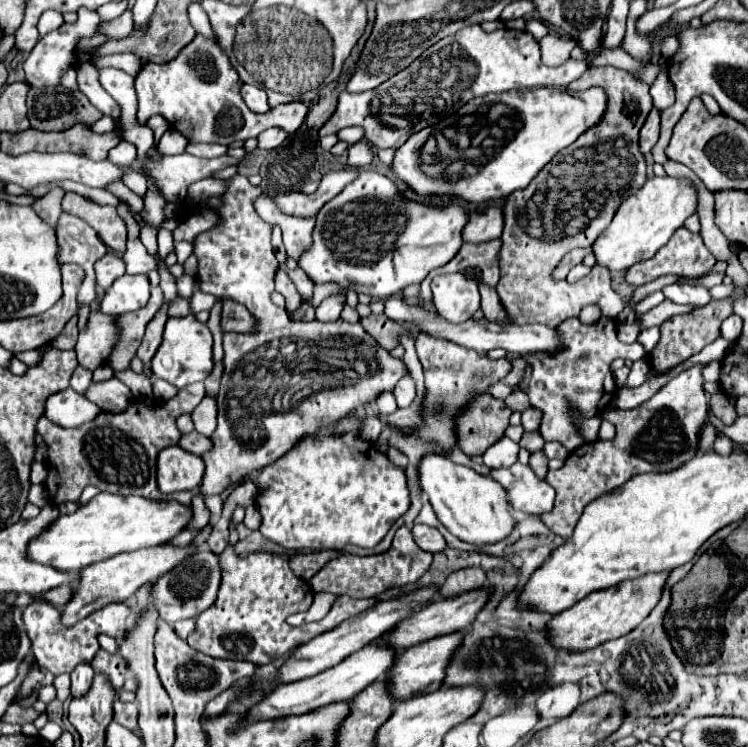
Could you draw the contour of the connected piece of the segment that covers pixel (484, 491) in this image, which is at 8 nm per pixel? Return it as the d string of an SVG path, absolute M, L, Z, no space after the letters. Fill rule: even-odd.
M429 454L421 460L419 484L427 494L441 524L453 536L467 544L473 546L497 544L505 540L517 524L509 512L511 504L507 504L507 494L503 486L499 486L499 482L491 480L489 476L481 476L467 466L455 464L441 454Z

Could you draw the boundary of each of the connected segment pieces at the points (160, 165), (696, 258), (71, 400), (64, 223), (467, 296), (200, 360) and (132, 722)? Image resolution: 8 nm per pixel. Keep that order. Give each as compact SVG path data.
M177 154L177 156L151 156L147 160L147 172L157 180L157 186L165 200L181 202L187 196L187 186L211 176L211 172L241 164L243 160L233 158L229 154L219 158L195 158L191 154Z
M681 226L671 236L671 242L667 242L667 246L663 246L663 250L659 250L659 254L655 254L653 258L649 258L645 262L639 262L639 264L631 266L625 272L625 282L631 284L631 286L641 286L641 284L647 284L647 282L663 276L663 274L677 274L677 276L699 278L699 276L707 274L713 266L715 266L715 256L705 248L701 236L689 232L685 226Z
M71 388L53 394L45 404L45 416L63 428L87 424L95 420L99 414L99 406L95 406L91 400L87 400L85 396L77 394Z
M63 212L57 220L57 238L59 238L59 262L63 264L77 264L85 270L85 280L83 280L83 286L81 286L81 292L79 292L79 302L93 302L95 298L95 270L93 270L93 264L103 258L107 254L107 246L103 244L103 240L97 236L97 232L81 218L73 216L73 214L67 214Z
M445 274L433 280L433 304L437 314L451 324L465 322L479 308L479 286L463 274Z
M185 316L185 318L169 318L165 326L165 336L163 342L151 360L151 370L155 376L163 378L165 382L185 388L193 382L203 382L211 368L213 368L213 336L209 332L209 326L205 322L199 322L195 316Z
M115 700L115 722L119 722L121 726L129 728L129 730L137 730L137 704L123 704L121 700Z

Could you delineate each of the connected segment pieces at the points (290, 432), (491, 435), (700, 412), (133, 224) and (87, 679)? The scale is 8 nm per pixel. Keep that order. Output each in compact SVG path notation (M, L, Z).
M235 174L227 180L223 194L223 206L217 208L217 226L201 232L193 240L195 256L199 258L199 284L203 292L231 298L245 304L253 316L261 320L257 334L223 334L223 348L227 368L221 378L221 390L217 396L217 430L213 432L213 450L203 456L205 476L201 482L201 496L223 494L229 486L241 482L253 472L263 470L267 464L281 458L303 434L313 434L321 422L333 422L343 418L349 410L375 400L383 390L393 390L399 378L407 372L403 360L389 356L375 338L371 338L361 324L351 324L343 318L335 322L291 322L287 314L281 314L281 307L275 306L271 294L275 289L274 278L279 262L271 246L271 226L255 212L253 200L259 196L259 186L251 186L243 174Z
M483 394L471 402L471 406L457 420L459 448L467 456L481 456L489 446L503 438L509 426L511 410L503 400Z
M701 366L679 374L667 386L663 386L653 398L631 410L607 410L603 412L617 428L613 440L595 440L573 450L563 468L547 472L547 484L555 488L557 498L551 512L541 514L545 526L569 540L573 528L593 498L619 488L631 476L641 472L671 472L689 462L699 450L699 434L707 420L707 400L703 392Z
M121 200L117 212L127 224L127 252L123 254L127 274L147 274L152 270L158 270L157 260L147 252L147 248L139 240L139 224L135 220L131 206L125 200Z
M81 662L81 666L75 666L71 672L71 696L81 696L89 690L93 680L93 668L89 662Z

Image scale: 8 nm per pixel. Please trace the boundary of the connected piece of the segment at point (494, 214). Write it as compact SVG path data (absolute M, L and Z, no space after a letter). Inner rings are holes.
M485 206L475 210L469 216L469 222L463 230L463 240L481 244L499 238L503 232L503 212L499 206Z

